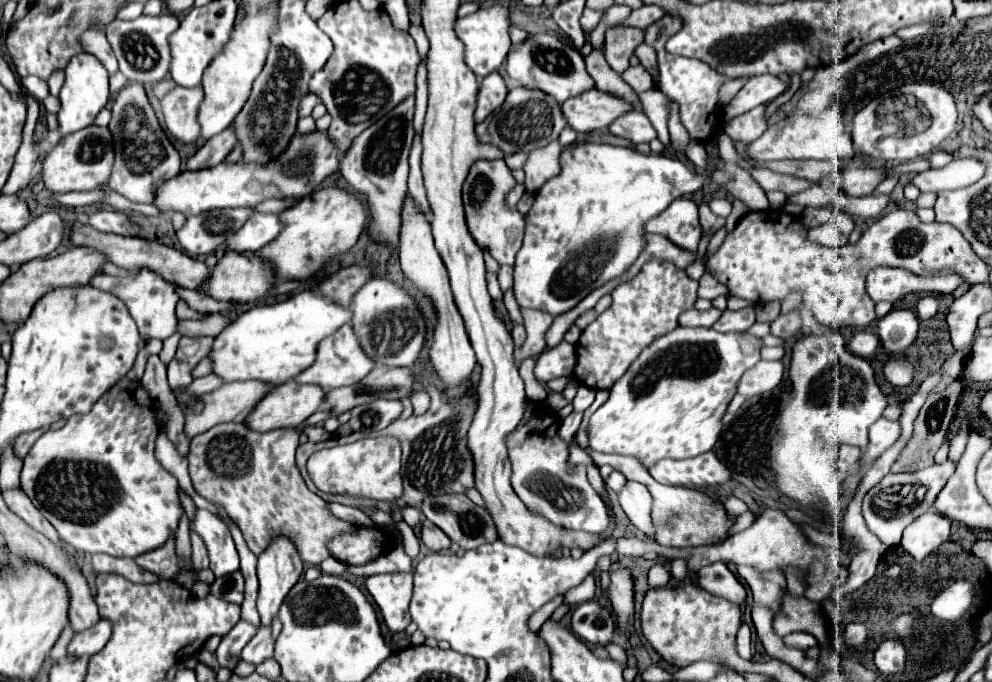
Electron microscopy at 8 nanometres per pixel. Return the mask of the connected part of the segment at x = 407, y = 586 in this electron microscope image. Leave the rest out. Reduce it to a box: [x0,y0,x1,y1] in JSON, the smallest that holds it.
[365,573,413,631]

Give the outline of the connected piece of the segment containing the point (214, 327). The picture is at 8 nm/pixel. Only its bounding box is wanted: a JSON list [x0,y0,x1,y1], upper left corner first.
[177,313,231,337]

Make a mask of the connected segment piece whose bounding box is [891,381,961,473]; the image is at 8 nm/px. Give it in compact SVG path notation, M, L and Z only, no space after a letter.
M955 381L955 383L949 383L945 387L943 393L939 395L931 395L925 405L921 407L917 419L915 419L915 429L913 429L913 435L909 439L909 443L905 445L905 449L901 451L899 459L893 463L891 471L893 473L903 473L903 471L917 471L917 469L923 469L923 467L929 467L933 465L933 457L937 453L937 449L941 447L941 443L945 441L947 437L947 431L949 431L949 423L953 419L953 409L959 401L959 395L961 395L961 385Z

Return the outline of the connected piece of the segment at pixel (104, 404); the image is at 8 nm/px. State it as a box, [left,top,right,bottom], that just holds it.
[21,379,183,557]

